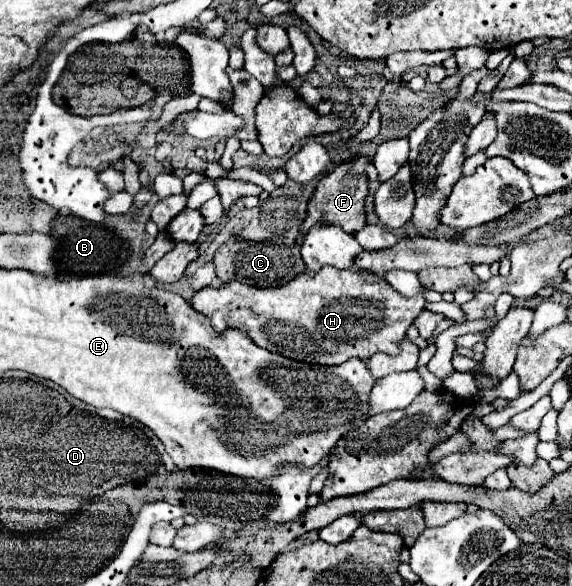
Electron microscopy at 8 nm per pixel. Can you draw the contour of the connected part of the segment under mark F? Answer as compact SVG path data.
M355 157L339 163L331 173L327 173L319 183L317 189L309 201L307 217L303 221L301 233L307 233L317 223L329 223L339 225L343 231L355 233L365 225L365 199L369 193L369 179L367 179L367 167L371 165L369 157Z

